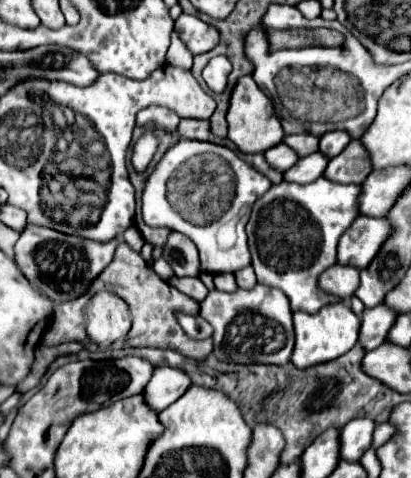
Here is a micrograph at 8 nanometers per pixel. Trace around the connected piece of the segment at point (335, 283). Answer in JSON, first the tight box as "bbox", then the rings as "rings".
{"bbox":[319,265,359,299],"rings":[[[333,265],[325,269],[319,277],[319,289],[329,295],[337,295],[341,299],[351,297],[357,285],[359,285],[359,269],[347,265]]]}

